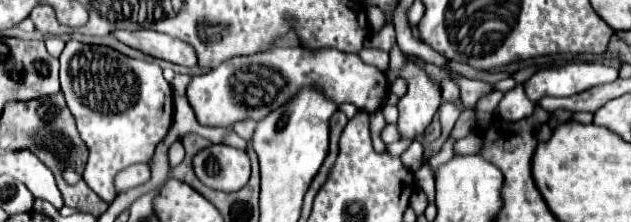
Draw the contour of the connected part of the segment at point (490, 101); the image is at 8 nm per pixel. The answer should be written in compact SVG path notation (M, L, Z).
M495 90L493 93L489 93L485 97L482 97L477 102L477 110L483 112L493 113L494 110L497 108L499 102L503 98L504 92Z

